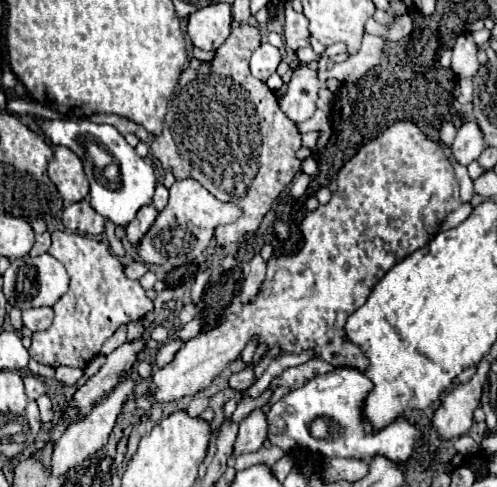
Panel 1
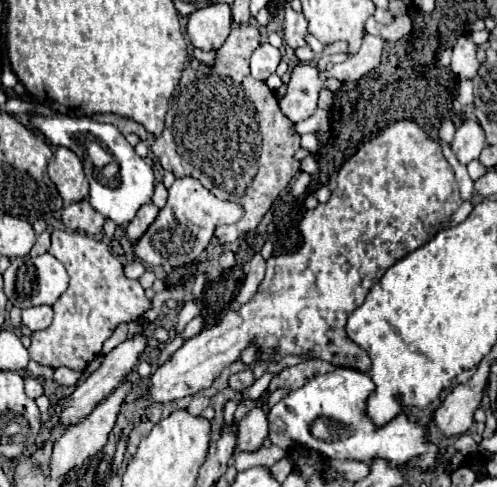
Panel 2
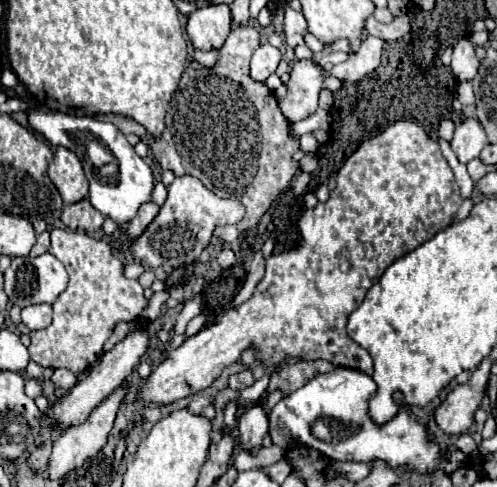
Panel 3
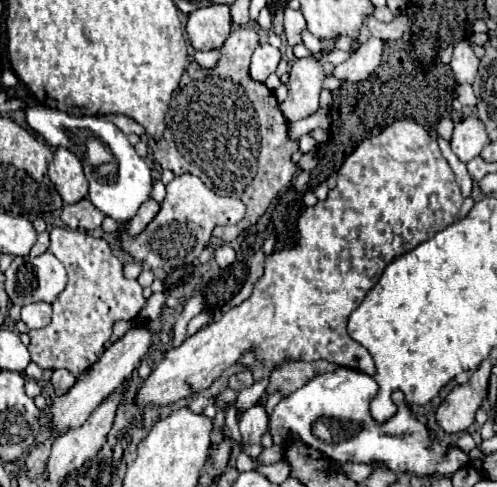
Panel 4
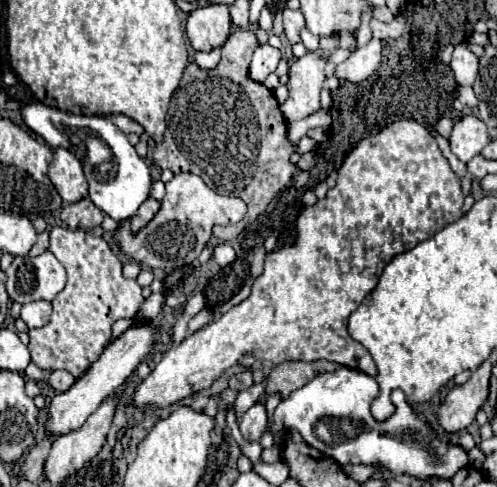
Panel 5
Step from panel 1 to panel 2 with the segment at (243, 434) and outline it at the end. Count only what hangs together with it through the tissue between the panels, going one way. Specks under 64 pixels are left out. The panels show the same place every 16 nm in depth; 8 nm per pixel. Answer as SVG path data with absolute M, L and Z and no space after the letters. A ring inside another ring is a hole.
M254 408L238 424L238 438L236 438L234 454L240 454L240 452L256 452L262 446L262 442L264 442L266 436L268 436L266 414L264 414L262 408Z

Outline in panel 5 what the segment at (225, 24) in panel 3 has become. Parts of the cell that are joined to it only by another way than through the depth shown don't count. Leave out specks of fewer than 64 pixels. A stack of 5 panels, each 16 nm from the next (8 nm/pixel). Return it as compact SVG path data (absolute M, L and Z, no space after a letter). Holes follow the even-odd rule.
M214 4L198 8L188 14L186 34L194 50L214 50L220 48L230 34L230 12L224 4Z

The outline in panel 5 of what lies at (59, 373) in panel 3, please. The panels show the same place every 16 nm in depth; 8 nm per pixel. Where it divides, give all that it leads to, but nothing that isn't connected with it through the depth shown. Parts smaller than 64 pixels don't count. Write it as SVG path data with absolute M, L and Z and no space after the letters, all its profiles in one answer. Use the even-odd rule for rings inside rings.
M54 370L48 382L50 382L52 388L56 388L56 390L68 390L68 388L76 382L76 378L74 378L68 370Z

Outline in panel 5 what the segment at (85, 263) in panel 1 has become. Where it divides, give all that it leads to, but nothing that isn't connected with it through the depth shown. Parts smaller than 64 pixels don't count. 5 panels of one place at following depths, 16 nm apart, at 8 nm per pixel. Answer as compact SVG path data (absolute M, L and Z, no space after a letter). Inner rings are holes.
M56 226L50 230L50 252L64 264L64 268L68 272L68 284L52 302L54 312L52 312L50 324L28 332L28 336L30 336L28 350L30 350L32 362L36 366L40 366L44 370L64 368L78 378L80 374L84 374L88 370L88 364L92 364L92 360L96 360L96 356L100 356L100 352L104 350L104 344L112 336L112 324L122 318L126 318L126 320L134 318L144 304L144 296L142 296L142 288L136 280L128 280L122 276L122 262L112 254L112 250L104 238L96 238L82 230L66 230L66 228Z

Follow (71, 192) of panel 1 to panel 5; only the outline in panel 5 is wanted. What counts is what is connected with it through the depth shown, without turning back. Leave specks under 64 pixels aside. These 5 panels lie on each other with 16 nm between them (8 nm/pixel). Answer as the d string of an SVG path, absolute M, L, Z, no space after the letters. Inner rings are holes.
M56 148L54 160L48 168L48 178L56 186L64 204L82 200L88 194L88 182L82 172L80 160L66 148Z

